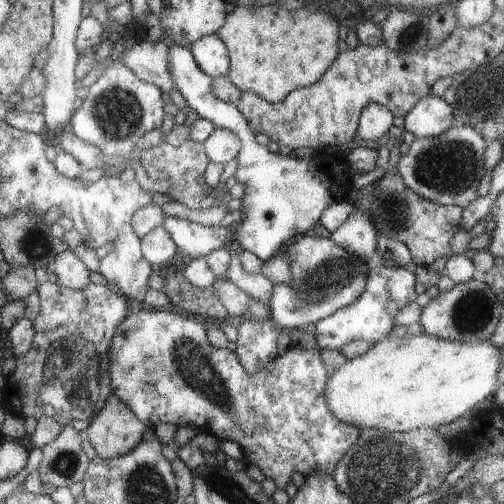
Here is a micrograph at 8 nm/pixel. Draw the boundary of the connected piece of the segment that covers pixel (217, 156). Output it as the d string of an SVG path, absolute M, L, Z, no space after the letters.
M215 128L203 141L204 152L209 162L223 165L235 158L240 144L236 134L223 128Z

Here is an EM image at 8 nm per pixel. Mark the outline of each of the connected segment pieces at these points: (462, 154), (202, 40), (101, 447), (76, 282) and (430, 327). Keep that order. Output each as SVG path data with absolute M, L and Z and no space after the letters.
M449 127L431 138L414 137L407 154L399 157L395 168L405 188L417 196L440 205L465 208L477 197L475 190L484 170L482 156L486 143L478 127Z
M215 33L200 36L190 46L197 68L210 77L223 76L229 68L225 45Z
M109 394L83 431L96 456L107 460L133 450L141 441L145 426L121 400Z
M66 249L55 256L51 272L55 273L56 283L69 289L85 288L89 281L89 270L72 252Z
M474 277L462 283L455 283L450 290L438 293L433 299L429 299L426 306L421 309L419 320L417 320L417 324L419 324L421 330L420 334L401 338L393 338L386 335L376 343L373 343L373 346L371 346L365 354L351 360L346 360L346 362L335 369L330 376L327 376L323 396L325 396L325 402L327 402L329 412L331 412L337 420L345 422L345 424L351 424L351 426L363 429L375 427L392 433L403 433L421 427L436 429L444 424L453 422L453 420L459 418L464 412L467 412L467 410L475 406L475 404L477 405L482 402L484 398L493 394L495 388L497 388L497 371L500 368L500 350L497 350L495 346L491 346L488 338L493 334L497 321L502 313L503 308L501 304L499 304L499 300L495 298L493 291L485 283L477 281Z

